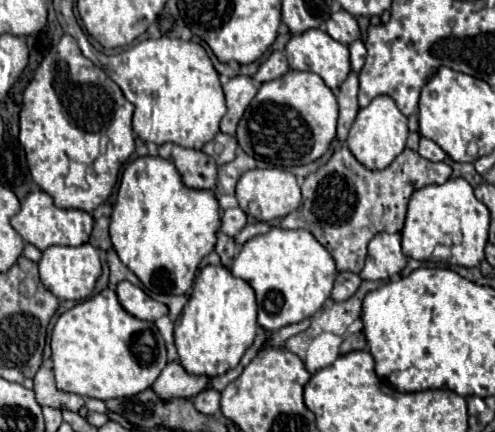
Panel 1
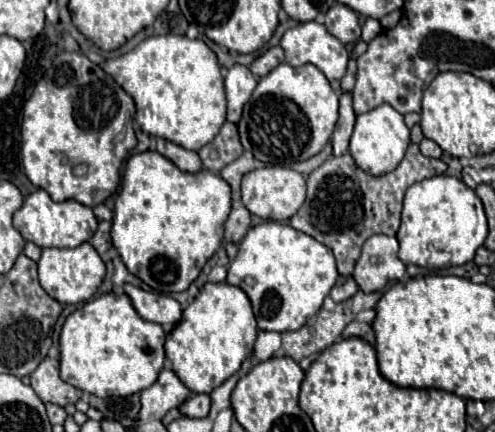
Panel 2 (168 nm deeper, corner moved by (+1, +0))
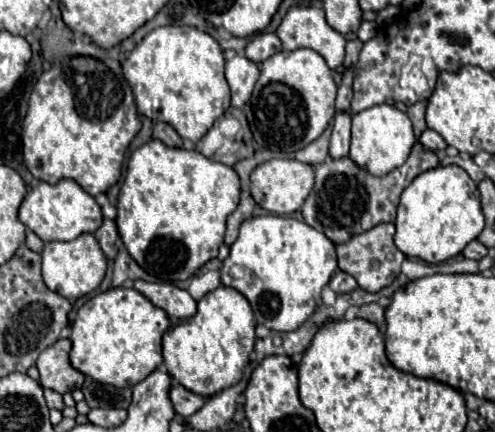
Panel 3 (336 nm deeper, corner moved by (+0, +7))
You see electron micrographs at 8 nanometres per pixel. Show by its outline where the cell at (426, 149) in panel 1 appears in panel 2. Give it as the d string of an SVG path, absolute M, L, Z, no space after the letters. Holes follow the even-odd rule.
M427 138L421 140L419 150L423 156L429 156L429 158L441 158L441 154L443 154L443 150L433 140L427 140Z

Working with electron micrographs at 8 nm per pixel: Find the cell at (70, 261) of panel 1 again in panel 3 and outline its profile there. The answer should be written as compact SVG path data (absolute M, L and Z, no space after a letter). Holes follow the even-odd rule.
M84 233L74 241L50 241L42 251L42 277L48 289L60 293L62 297L76 301L92 293L104 279L106 273L106 257L94 239L94 235Z

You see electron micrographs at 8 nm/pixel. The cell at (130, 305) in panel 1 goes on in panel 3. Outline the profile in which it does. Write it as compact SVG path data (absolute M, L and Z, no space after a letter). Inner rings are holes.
M136 281L134 287L148 297L156 307L162 307L170 319L188 319L196 313L196 301L186 289L168 283L148 283Z

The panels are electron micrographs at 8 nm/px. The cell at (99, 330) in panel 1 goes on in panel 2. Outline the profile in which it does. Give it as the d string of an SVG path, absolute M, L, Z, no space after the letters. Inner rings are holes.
M101 294L65 318L59 336L61 378L95 396L131 396L149 388L165 362L165 334L159 324L143 320L127 294Z

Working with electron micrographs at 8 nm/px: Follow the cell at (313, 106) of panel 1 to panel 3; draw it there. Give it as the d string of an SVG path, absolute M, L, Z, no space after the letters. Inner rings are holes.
M314 49L280 51L260 63L260 79L250 101L242 107L260 147L274 153L294 153L322 135L334 117L336 83L324 57Z

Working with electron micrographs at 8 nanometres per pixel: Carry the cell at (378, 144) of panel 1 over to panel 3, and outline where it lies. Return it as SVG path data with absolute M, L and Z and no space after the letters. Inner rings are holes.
M376 105L372 109L364 109L352 115L350 159L356 161L356 165L364 167L372 175L386 175L392 169L404 165L414 143L416 143L416 137L408 115L398 111L392 105Z

